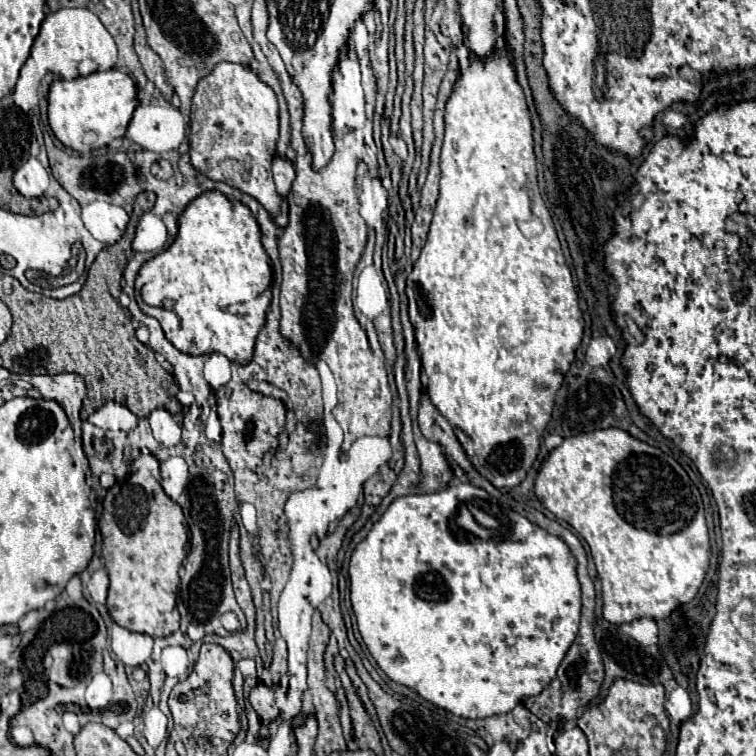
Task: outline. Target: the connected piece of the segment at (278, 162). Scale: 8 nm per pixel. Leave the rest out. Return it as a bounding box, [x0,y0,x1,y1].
[273,155,295,197]

